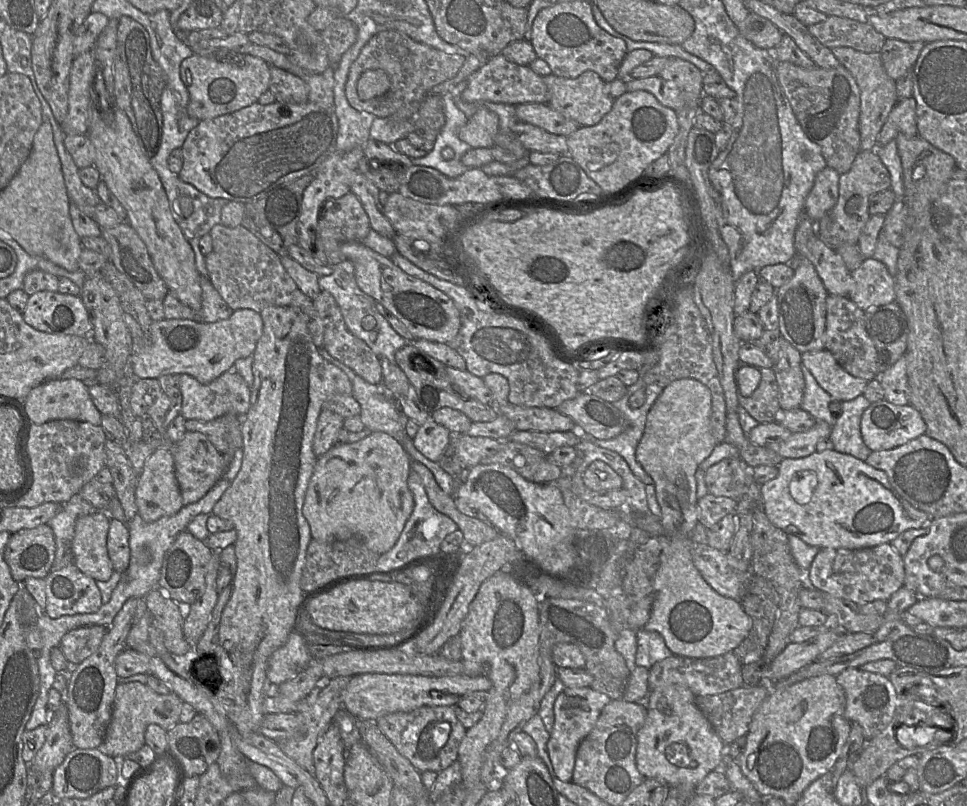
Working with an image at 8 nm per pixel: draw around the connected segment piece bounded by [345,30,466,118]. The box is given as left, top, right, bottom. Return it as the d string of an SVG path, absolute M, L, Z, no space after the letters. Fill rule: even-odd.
M394 30L382 31L374 35L363 46L359 56L352 63L345 85L345 95L347 101L355 110L371 113L377 118L389 118L413 101L422 102L434 86L453 78L459 72L465 60L464 56L447 54L417 42L404 33ZM375 69L381 69L387 73L390 88L379 97L362 101L357 94L357 81L363 72Z

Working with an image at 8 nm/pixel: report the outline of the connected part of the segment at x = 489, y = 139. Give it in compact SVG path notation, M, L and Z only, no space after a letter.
M481 107L457 131L457 136L472 148L491 148L495 144L498 125L497 114Z

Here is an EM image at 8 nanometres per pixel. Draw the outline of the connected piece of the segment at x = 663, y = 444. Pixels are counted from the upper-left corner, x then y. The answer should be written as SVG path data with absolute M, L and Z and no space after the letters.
M682 378L666 386L650 409L643 436L636 448L636 459L654 481L656 497L661 508L660 521L669 538L669 555L658 568L651 591L643 598L629 597L623 593L622 584L612 590L609 596L598 594L594 587L575 586L542 576L519 556L512 564L512 574L518 577L539 599L561 598L593 603L604 608L617 632L624 628L658 632L673 655L705 659L732 652L747 637L752 627L751 618L745 613L739 601L718 594L703 579L693 562L694 545L691 534L698 523L698 498L695 473L717 445L711 431L712 396L709 388L693 378Z

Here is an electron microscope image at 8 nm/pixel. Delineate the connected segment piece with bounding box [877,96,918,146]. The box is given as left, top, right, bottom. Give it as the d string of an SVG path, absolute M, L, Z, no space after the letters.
M912 96L899 100L891 110L877 136L877 145L886 145L891 140L895 140L900 133L908 137L918 136L916 101Z

